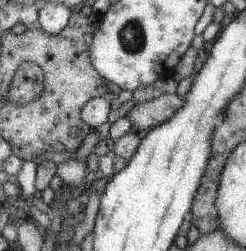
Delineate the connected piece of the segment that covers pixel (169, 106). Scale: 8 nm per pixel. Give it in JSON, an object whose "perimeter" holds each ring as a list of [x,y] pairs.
{"perimeter":[[[167,93],[151,99],[151,101],[145,101],[145,103],[139,103],[139,105],[131,107],[127,112],[127,117],[144,134],[148,130],[157,127],[157,125],[165,123],[183,105],[185,105],[183,96],[176,93]]]}

